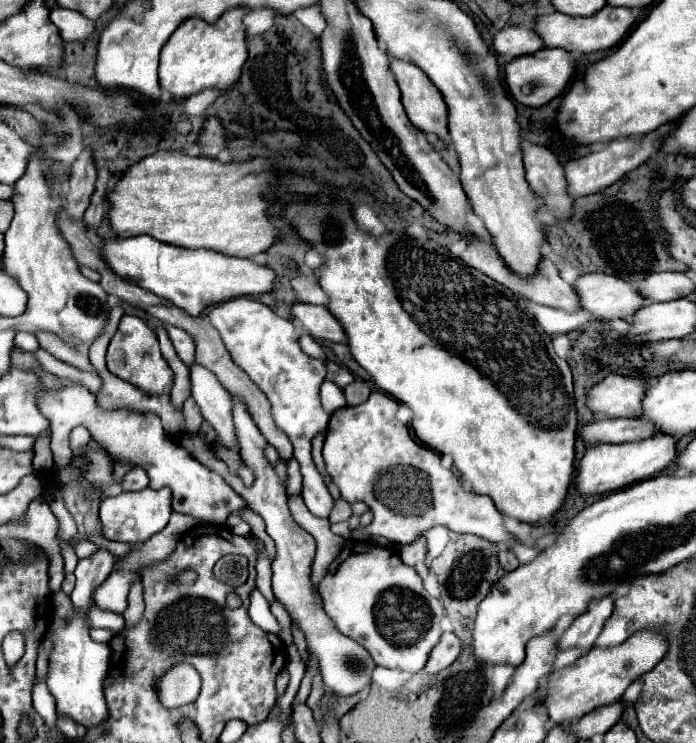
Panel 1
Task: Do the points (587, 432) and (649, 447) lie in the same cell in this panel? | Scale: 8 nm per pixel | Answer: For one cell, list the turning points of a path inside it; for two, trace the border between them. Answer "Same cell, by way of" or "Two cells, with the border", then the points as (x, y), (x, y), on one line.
Two cells, with the border (590, 445), (595, 445), (597, 443), (621, 444), (622, 442), (633, 442), (634, 440), (651, 438), (652, 436), (656, 437), (659, 433)

